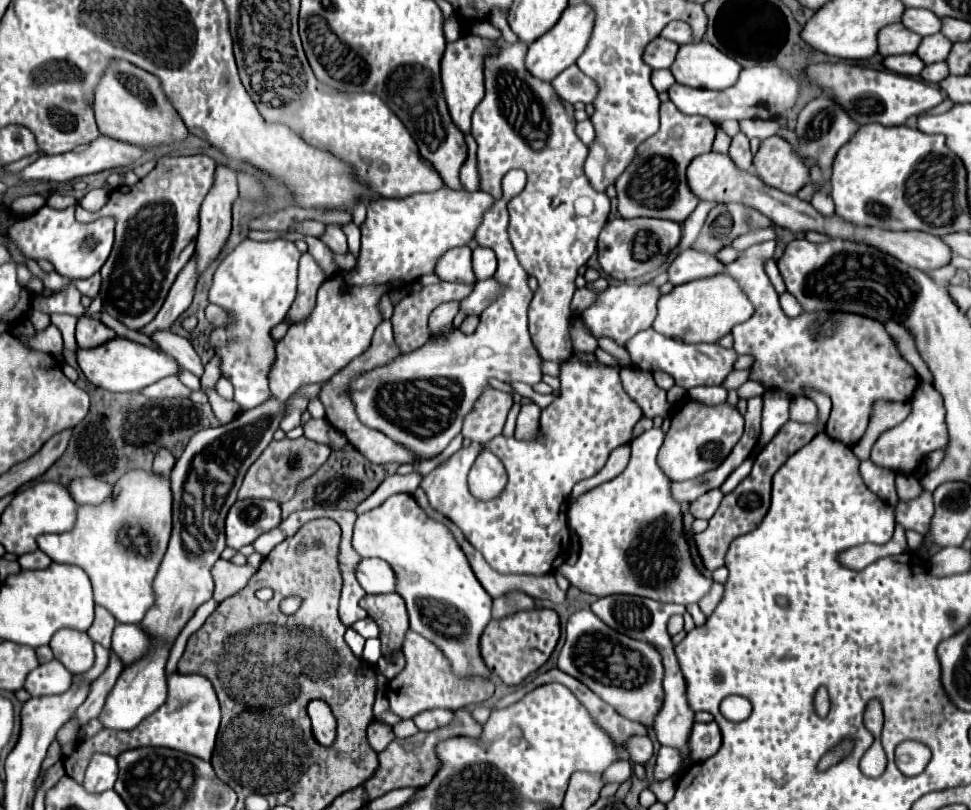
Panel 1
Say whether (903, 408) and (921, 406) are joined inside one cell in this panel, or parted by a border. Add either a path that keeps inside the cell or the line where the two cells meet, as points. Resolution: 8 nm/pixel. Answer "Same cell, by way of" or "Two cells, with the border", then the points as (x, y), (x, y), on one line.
Two cells, with the border (870, 459), (876, 440), (887, 430), (901, 424), (908, 417), (908, 414), (912, 412), (910, 401)

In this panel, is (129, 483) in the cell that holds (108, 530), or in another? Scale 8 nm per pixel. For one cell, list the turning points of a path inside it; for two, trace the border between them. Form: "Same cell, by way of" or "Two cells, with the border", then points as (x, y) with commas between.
Same cell, by way of (123, 507)

